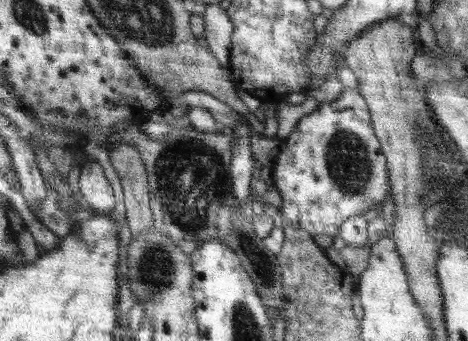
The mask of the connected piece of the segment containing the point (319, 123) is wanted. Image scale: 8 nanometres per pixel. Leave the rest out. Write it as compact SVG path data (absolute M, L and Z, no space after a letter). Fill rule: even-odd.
M344 89L344 93L332 101L332 103L322 103L318 111L302 117L296 127L292 129L292 133L284 139L282 147L280 147L280 153L278 153L278 159L276 163L272 165L272 177L274 177L274 189L280 193L282 197L282 207L278 209L280 211L280 219L282 219L282 227L292 227L292 229L298 229L298 231L306 231L310 237L314 235L338 235L340 233L340 225L342 221L350 219L350 217L356 217L356 215L362 215L364 211L368 211L370 207L374 207L376 203L380 203L384 197L386 197L386 157L382 155L382 147L380 147L380 141L378 137L374 135L374 125L370 125L370 119L368 119L368 111L366 111L366 101L364 97L356 91L356 89Z

